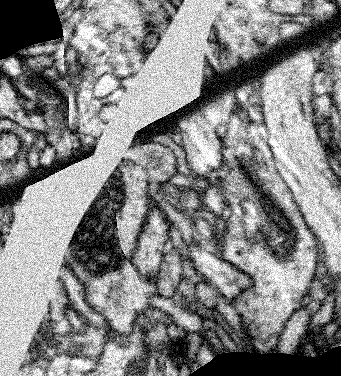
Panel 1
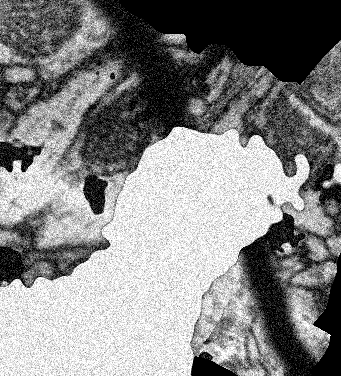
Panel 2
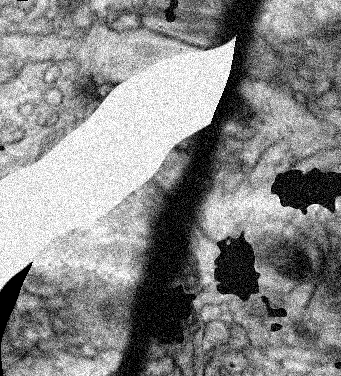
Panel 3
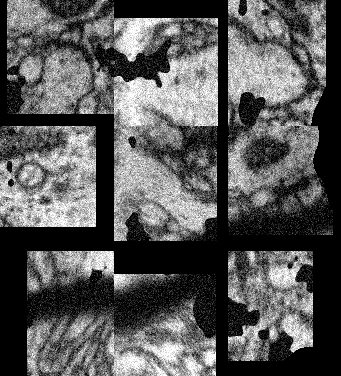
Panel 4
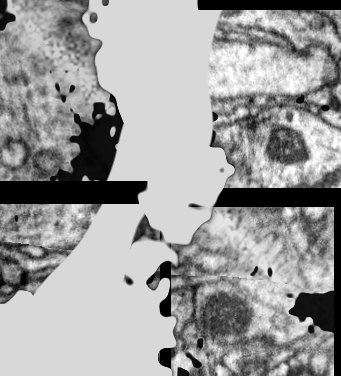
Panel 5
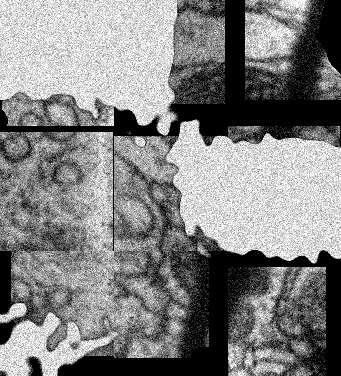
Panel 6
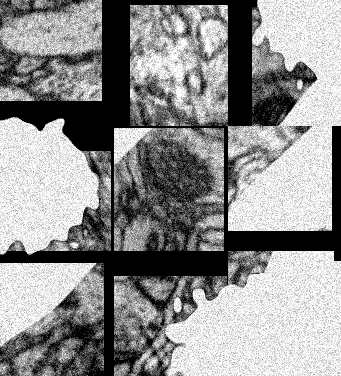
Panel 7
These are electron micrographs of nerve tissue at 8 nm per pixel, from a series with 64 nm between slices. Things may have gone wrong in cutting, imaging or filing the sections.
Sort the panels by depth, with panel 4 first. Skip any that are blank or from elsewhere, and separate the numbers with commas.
4, 5, 7, 1, 3, 6, 2

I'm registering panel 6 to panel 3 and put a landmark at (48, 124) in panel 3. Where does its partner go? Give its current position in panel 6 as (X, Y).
(59, 137)

